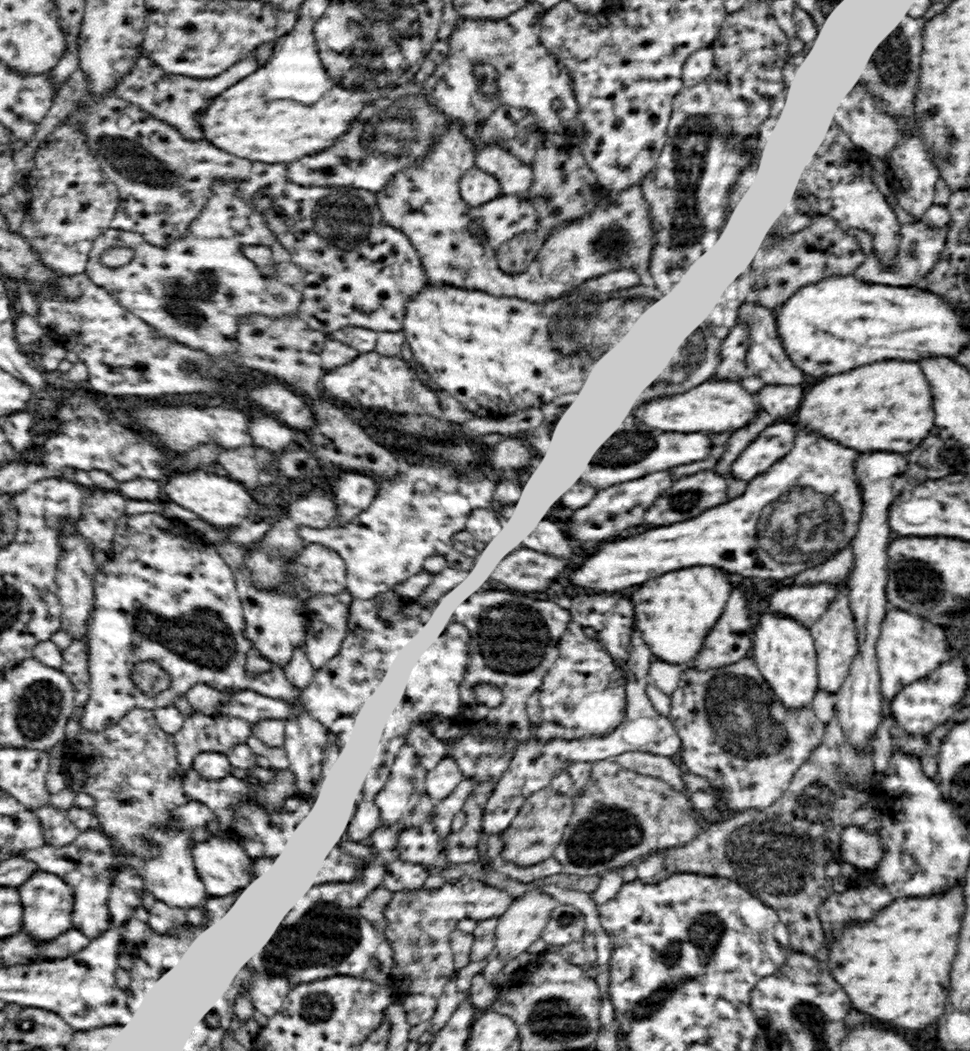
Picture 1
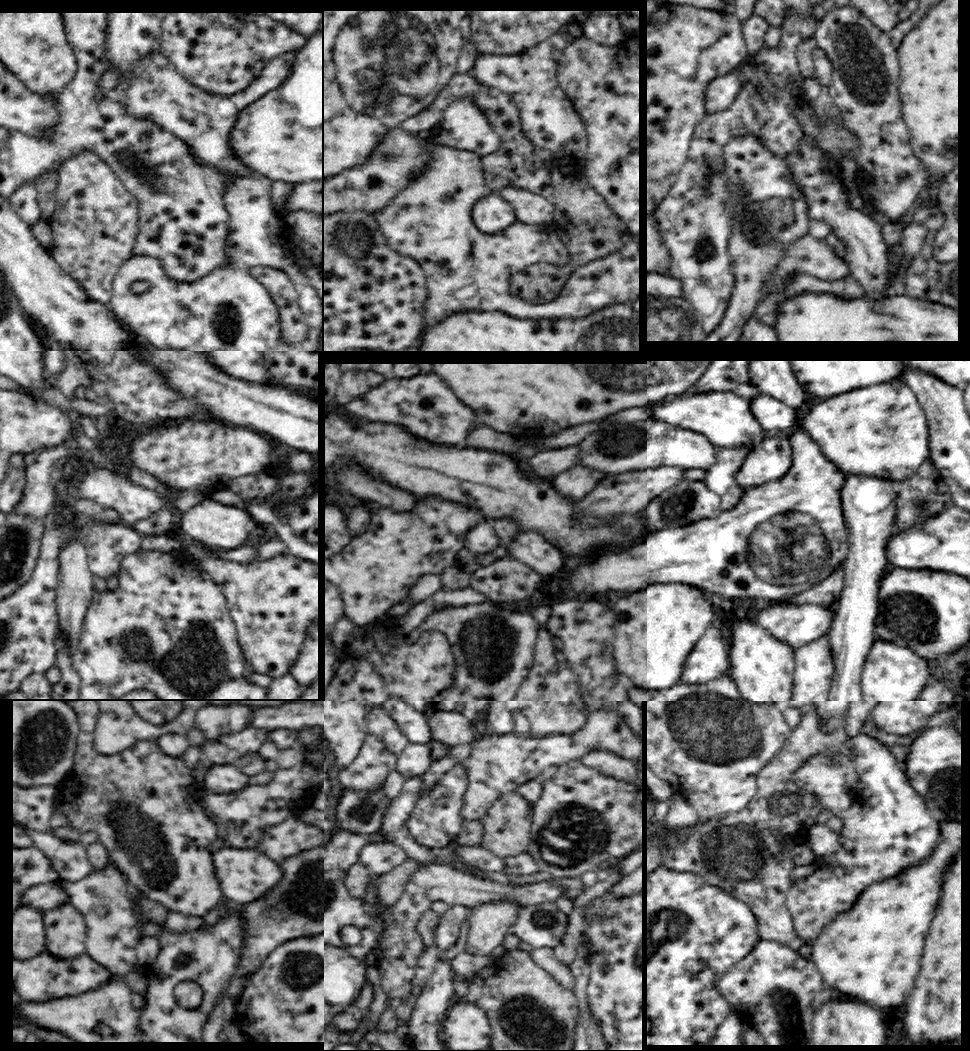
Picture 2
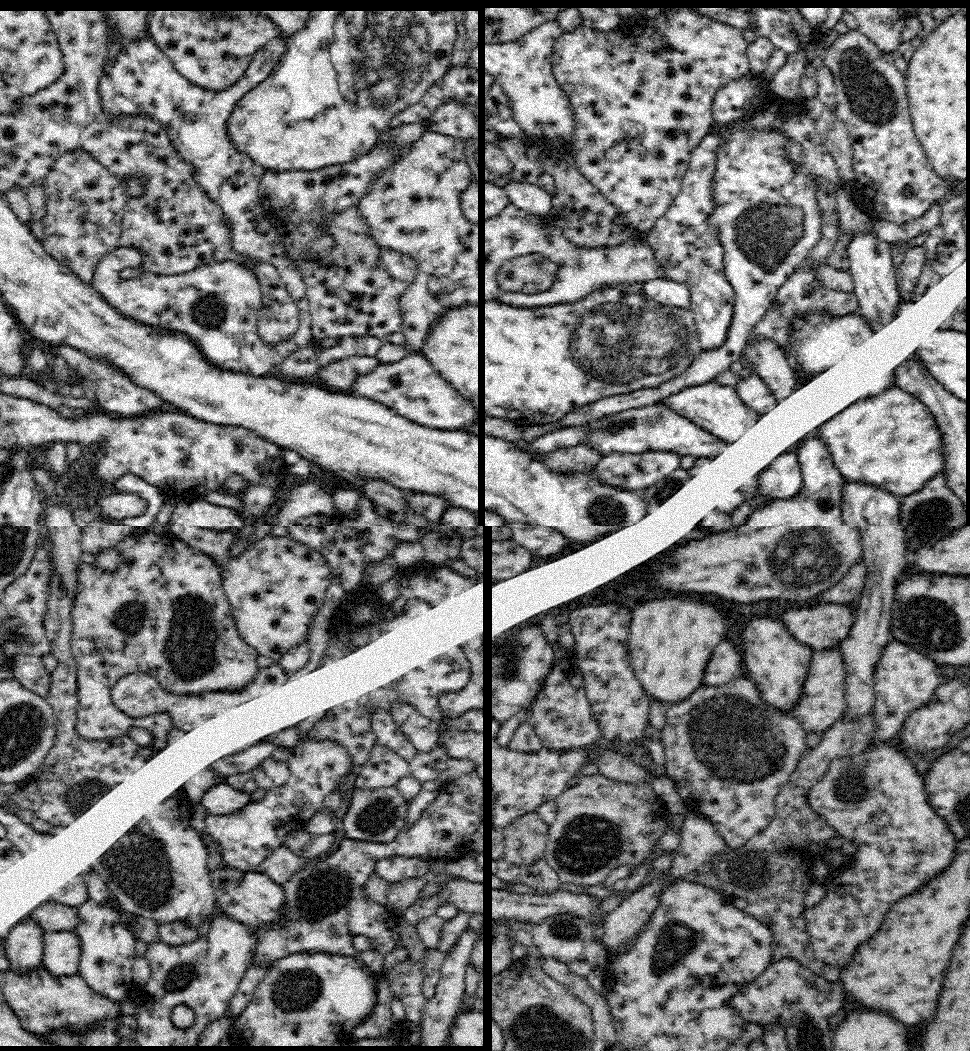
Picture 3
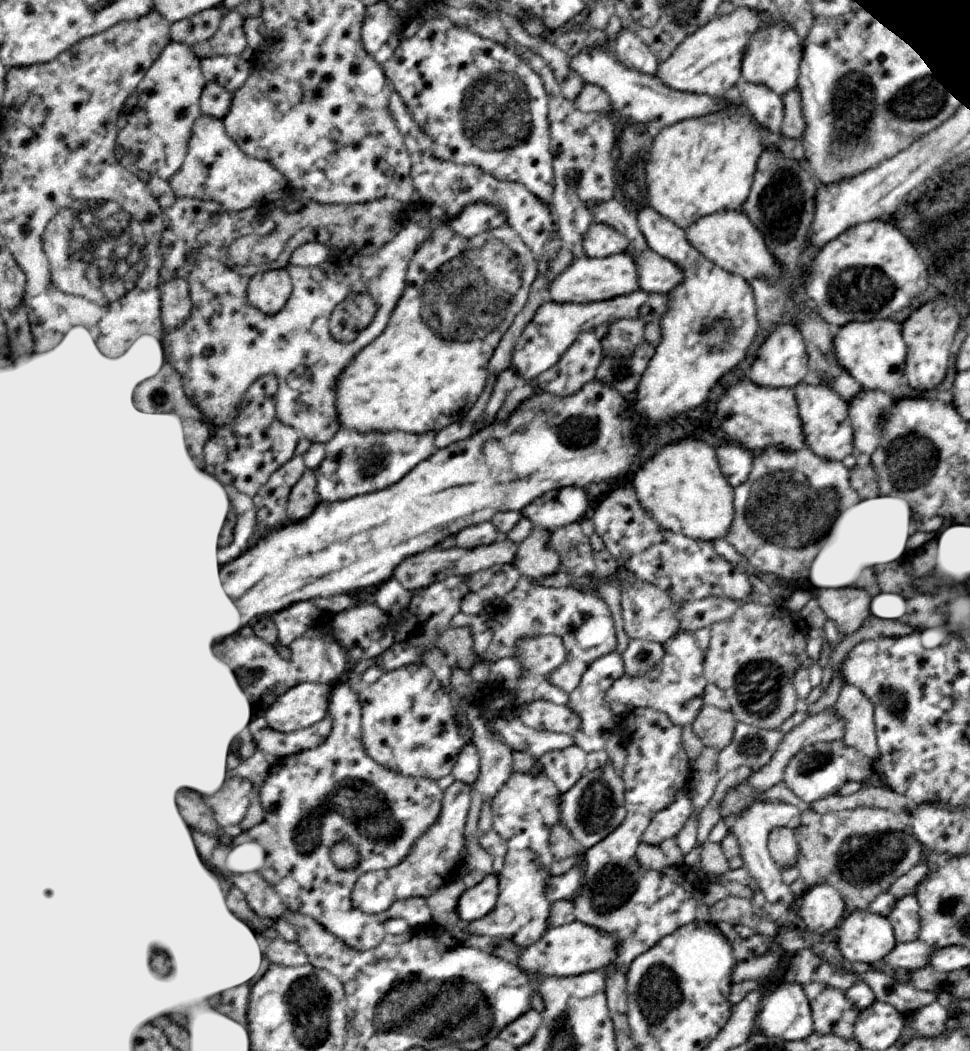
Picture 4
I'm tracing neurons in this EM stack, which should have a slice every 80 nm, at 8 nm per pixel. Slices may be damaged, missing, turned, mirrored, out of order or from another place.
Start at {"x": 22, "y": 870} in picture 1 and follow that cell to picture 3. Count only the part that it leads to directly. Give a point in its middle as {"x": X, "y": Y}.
{"x": 51, "y": 916}

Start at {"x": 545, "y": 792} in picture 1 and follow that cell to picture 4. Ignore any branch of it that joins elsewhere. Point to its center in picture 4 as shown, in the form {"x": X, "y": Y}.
{"x": 716, "y": 726}

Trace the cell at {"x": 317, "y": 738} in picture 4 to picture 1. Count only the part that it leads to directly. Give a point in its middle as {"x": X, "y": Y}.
{"x": 275, "y": 621}

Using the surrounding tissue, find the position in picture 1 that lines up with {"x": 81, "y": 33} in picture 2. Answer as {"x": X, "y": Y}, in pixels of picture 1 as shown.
{"x": 63, "y": 26}

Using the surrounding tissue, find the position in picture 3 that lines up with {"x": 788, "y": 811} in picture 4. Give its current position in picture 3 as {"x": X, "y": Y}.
{"x": 519, "y": 949}

